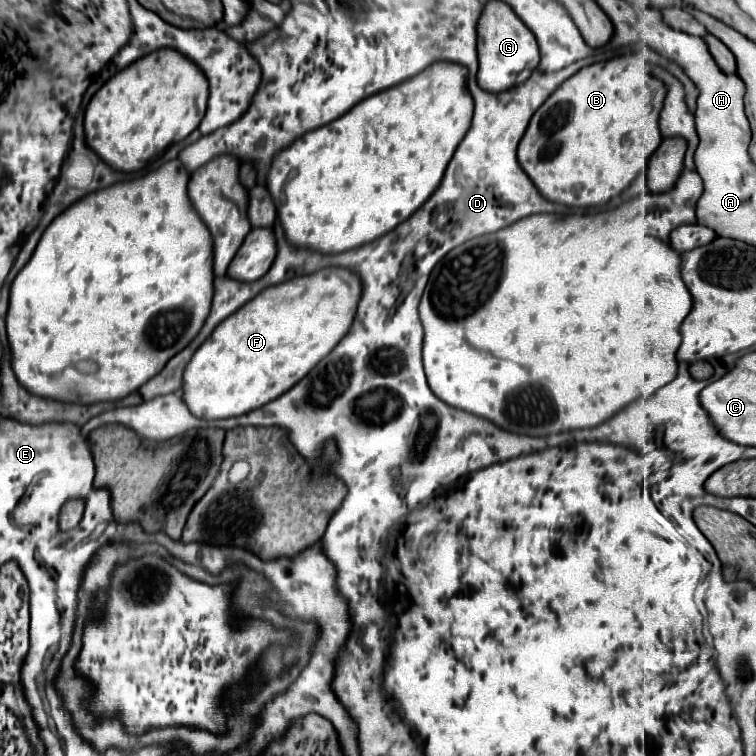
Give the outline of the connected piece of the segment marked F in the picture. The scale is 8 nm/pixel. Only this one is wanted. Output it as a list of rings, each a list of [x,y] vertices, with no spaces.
[[[340,267],[320,269],[312,275],[296,277],[296,281],[284,281],[284,285],[272,285],[272,289],[258,293],[248,305],[224,319],[194,353],[184,371],[182,387],[188,409],[202,419],[228,419],[258,409],[286,393],[348,333],[360,293],[360,277],[352,275],[350,269]]]

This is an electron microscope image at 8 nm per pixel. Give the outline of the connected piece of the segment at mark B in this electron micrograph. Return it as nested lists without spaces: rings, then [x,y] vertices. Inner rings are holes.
[[[636,55],[592,63],[564,81],[532,115],[518,145],[518,163],[546,199],[568,207],[602,205],[622,193],[640,175],[646,159],[660,145],[662,135],[658,121],[664,97],[666,85],[650,75]]]

